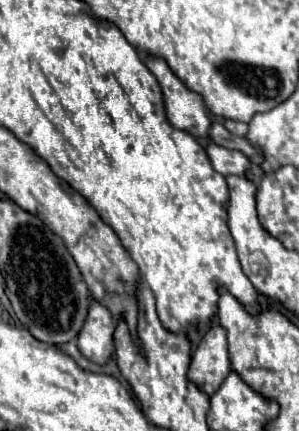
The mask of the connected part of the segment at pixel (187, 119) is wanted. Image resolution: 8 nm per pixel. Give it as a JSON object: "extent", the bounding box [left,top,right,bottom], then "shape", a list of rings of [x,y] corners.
{"extent":[144,54,208,138],"shape":[[[144,54],[144,64],[148,70],[156,76],[162,96],[164,96],[164,108],[168,122],[184,132],[190,132],[192,136],[206,138],[208,136],[208,110],[202,102],[202,98],[188,90],[168,68],[168,64],[162,58],[154,58],[150,54]]]}

